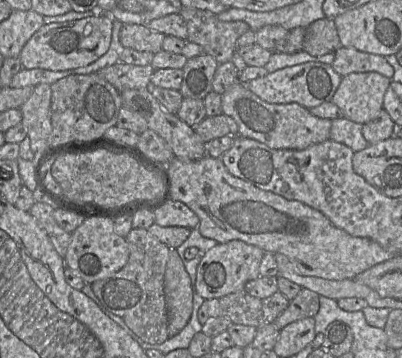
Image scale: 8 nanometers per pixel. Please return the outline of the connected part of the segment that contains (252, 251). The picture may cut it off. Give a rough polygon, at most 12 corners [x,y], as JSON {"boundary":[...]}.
{"boundary":[[241,240],[218,243],[198,265],[204,299],[244,290],[265,254]]}

